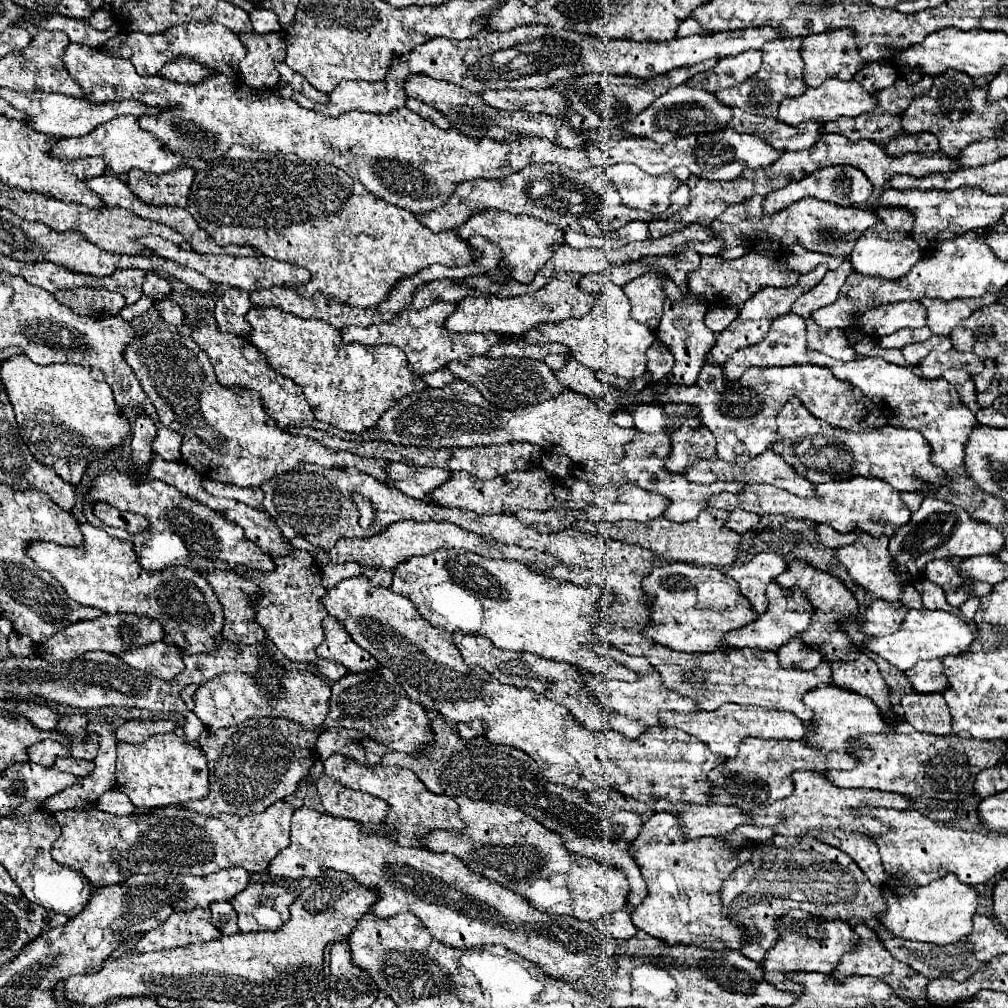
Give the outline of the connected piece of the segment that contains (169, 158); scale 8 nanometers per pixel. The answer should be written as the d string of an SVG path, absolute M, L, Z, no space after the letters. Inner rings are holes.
M118 116L118 118L98 126L94 132L80 136L80 138L62 138L50 150L50 156L68 158L68 160L102 156L106 160L108 168L112 168L112 172L116 172L116 174L126 174L132 168L140 168L144 172L154 172L154 174L170 172L170 170L176 170L180 166L188 166L192 170L206 168L206 162L200 158L184 158L180 152L168 150L152 132L142 130L138 124L138 118L134 118L134 116Z

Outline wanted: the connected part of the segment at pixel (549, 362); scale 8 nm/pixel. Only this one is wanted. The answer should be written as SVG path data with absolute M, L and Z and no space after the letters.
M548 354L548 356L544 358L546 366L548 366L548 368L552 368L554 372L558 372L560 368L564 368L564 366L566 366L566 360L568 360L568 356L566 356L566 354Z

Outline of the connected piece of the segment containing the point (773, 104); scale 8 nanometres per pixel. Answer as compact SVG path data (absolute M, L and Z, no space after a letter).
M780 38L772 42L766 42L762 49L762 65L759 71L746 80L746 84L738 84L734 88L726 88L722 92L716 92L716 96L722 100L722 104L730 108L740 108L750 114L762 114L762 116L778 116L778 106L784 98L794 98L806 92L806 82L802 78L804 62L798 56L802 38Z

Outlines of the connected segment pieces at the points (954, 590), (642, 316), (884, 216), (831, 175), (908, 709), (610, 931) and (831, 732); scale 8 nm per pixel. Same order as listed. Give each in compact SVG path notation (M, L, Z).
M944 558L940 562L928 562L922 570L924 578L932 584L938 584L944 590L944 596L950 606L962 606L972 596L986 596L990 594L992 586L986 582L972 582L964 584L960 576L960 564L964 558Z
M650 270L646 276L634 280L634 284L626 284L624 292L632 302L634 320L656 328L658 320L662 318L662 306L666 300L664 276L658 270Z
M882 206L876 210L876 214L879 217L878 228L872 228L858 238L850 254L850 262L856 272L862 272L866 276L896 280L898 276L906 276L906 272L910 272L910 268L924 256L922 248L910 240L914 218L910 210L898 206Z
M830 166L830 168L818 170L810 176L806 176L806 180L790 182L788 186L766 194L762 210L764 210L764 214L778 214L786 206L790 206L802 198L818 198L818 200L826 200L826 202L832 202L838 206L862 206L870 200L872 190L874 190L872 184L868 182L868 178L858 168L854 168L854 166Z
M920 692L904 694L902 708L906 712L906 722L910 722L918 732L930 734L952 732L950 708L942 694L920 694Z
M616 910L608 916L594 920L594 928L600 934L604 934L606 938L614 938L614 940L618 938L620 942L634 938L634 934L638 932L638 928L630 920L630 912L626 912L626 910Z
M816 688L806 694L806 706L814 710L812 724L818 724L818 732L806 732L806 740L810 740L816 748L836 750L836 752L852 752L854 740L860 734L890 734L894 732L894 724L878 710L878 706L856 692L846 688Z

